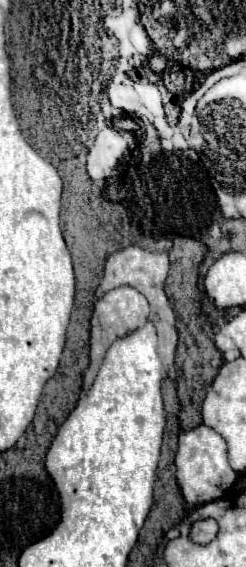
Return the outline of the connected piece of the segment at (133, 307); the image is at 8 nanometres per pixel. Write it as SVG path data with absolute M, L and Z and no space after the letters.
M130 285L112 289L110 293L106 293L104 297L100 297L96 301L94 315L92 315L92 329L90 329L90 367L84 373L84 391L92 387L110 343L134 329L140 329L148 321L148 311L150 311L150 305L148 305L146 297L142 297L142 293L138 293L138 289L130 289Z

